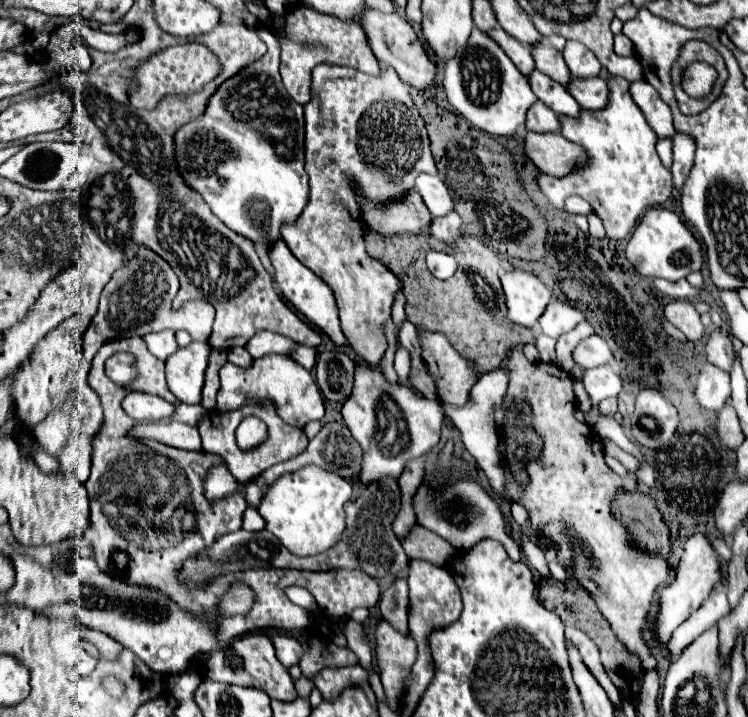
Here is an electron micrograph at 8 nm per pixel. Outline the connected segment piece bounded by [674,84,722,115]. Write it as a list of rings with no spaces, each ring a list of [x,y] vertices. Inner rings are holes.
[[[714,84],[713,90],[710,92],[709,96],[700,100],[690,98],[685,94],[680,85],[678,85],[678,89],[674,89],[674,91],[680,111],[685,115],[694,115],[703,111],[713,103],[721,94],[722,88],[719,90]]]

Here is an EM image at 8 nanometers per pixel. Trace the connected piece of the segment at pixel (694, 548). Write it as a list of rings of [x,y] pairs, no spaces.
[[[693,534],[685,542],[685,554],[679,562],[679,568],[675,570],[673,582],[661,592],[661,612],[657,618],[657,644],[667,644],[673,630],[685,622],[699,606],[701,602],[713,592],[713,588],[721,582],[721,562],[717,552],[713,550],[709,538],[705,534]]]

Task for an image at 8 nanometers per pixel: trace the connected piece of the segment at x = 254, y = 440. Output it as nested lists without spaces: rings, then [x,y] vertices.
[[[245,418],[237,428],[237,444],[241,450],[253,450],[267,438],[267,426],[257,418]]]

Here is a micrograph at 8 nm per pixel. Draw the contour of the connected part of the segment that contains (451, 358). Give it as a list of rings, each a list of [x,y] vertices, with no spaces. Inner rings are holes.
[[[419,332],[423,358],[433,372],[441,398],[449,404],[463,404],[469,398],[469,388],[477,382],[469,360],[455,352],[449,340],[439,332]]]

